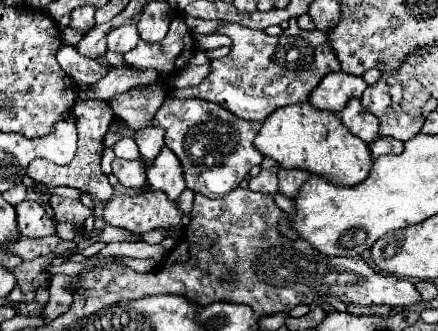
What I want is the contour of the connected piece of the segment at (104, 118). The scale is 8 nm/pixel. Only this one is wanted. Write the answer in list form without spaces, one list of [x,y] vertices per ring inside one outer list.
[[[78,100],[74,106],[74,114],[76,114],[76,128],[78,128],[78,150],[76,150],[74,160],[66,166],[58,166],[58,164],[46,162],[46,160],[34,160],[30,164],[28,176],[46,186],[72,186],[72,188],[92,194],[94,198],[98,198],[102,202],[108,202],[112,198],[112,186],[100,170],[100,158],[102,158],[102,150],[104,150],[104,144],[102,144],[104,134],[108,132],[108,126],[114,120],[114,112],[106,102]]]

